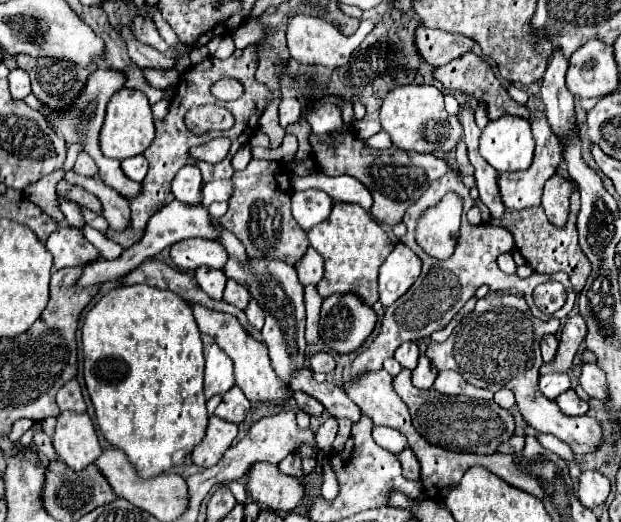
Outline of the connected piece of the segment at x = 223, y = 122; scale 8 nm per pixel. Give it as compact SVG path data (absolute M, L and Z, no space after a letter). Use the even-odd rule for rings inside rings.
M218 104L212 106L194 106L186 114L186 128L196 136L212 132L212 130L226 130L234 124L234 116Z

